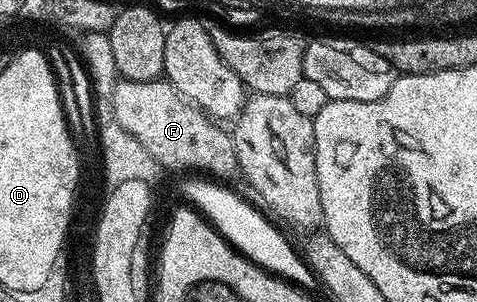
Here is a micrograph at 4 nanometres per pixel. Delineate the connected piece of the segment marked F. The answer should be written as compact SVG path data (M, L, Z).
M160 79L120 85L116 94L116 113L119 113L123 125L146 141L145 147L158 156L164 170L198 171L223 183L230 182L230 177L240 176L232 134L220 122L208 117L199 106L181 96L170 81Z

